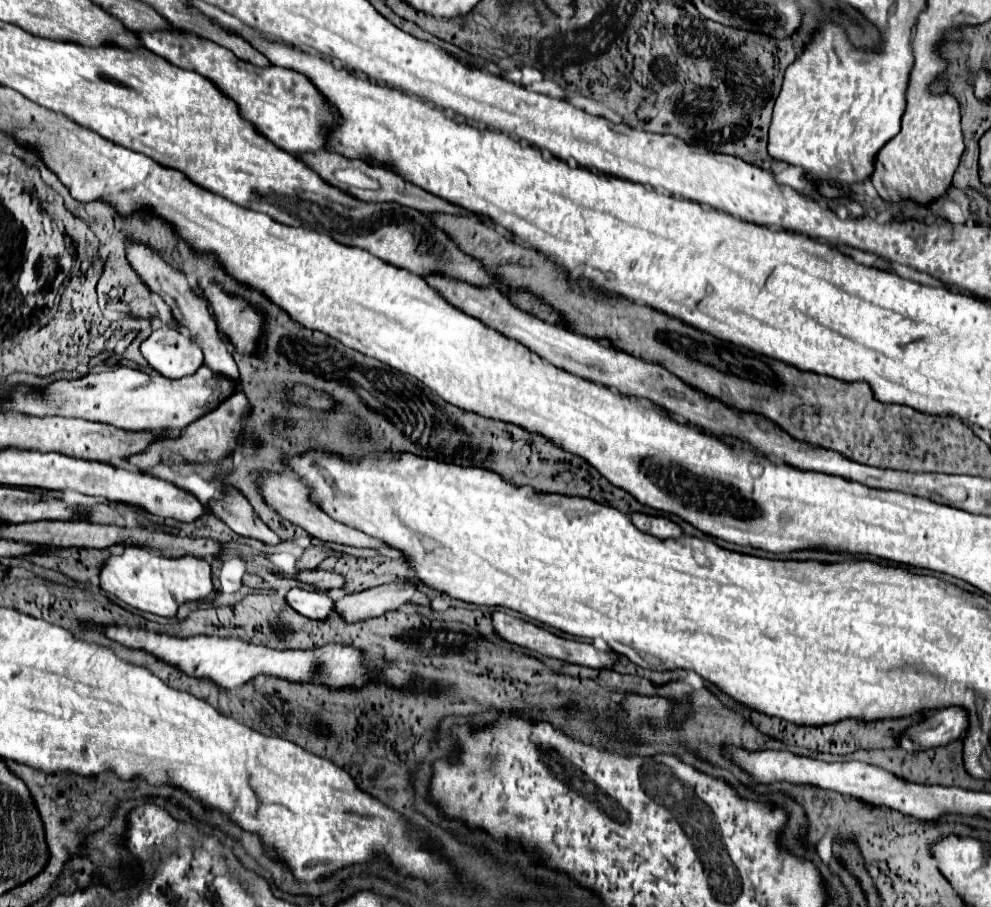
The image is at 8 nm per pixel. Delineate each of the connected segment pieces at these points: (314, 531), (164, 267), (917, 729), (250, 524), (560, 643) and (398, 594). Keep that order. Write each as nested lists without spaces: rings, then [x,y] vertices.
[[[267,472],[265,476],[261,476],[261,492],[263,492],[263,498],[265,502],[277,512],[281,514],[283,518],[291,520],[293,524],[301,526],[303,530],[307,530],[309,536],[321,540],[321,542],[335,542],[335,544],[343,544],[343,546],[355,546],[355,548],[385,548],[387,544],[381,542],[381,540],[375,540],[355,528],[349,528],[333,518],[329,518],[323,508],[317,508],[317,504],[313,504],[313,500],[309,500],[309,488],[305,488],[305,484],[301,484],[301,480],[297,480],[297,476],[293,474],[273,474],[273,472]]]
[[[129,242],[129,244],[127,244],[127,260],[129,260],[129,264],[133,266],[133,270],[141,276],[141,280],[149,286],[149,290],[155,292],[155,294],[159,294],[159,296],[165,300],[165,304],[171,308],[175,320],[177,320],[181,326],[185,326],[185,328],[189,330],[191,338],[203,348],[205,364],[207,364],[209,368],[213,368],[213,372],[219,372],[219,374],[223,374],[223,376],[231,376],[233,380],[239,380],[237,364],[235,364],[233,356],[229,354],[225,342],[221,340],[221,336],[219,336],[219,332],[217,332],[217,326],[215,326],[215,322],[211,320],[211,316],[209,316],[209,312],[207,312],[207,304],[205,304],[201,298],[197,298],[197,296],[193,294],[193,290],[191,290],[187,278],[185,278],[179,270],[173,270],[169,264],[165,264],[165,262],[161,260],[161,256],[159,256],[153,248],[149,248],[149,246],[145,246],[145,244]]]
[[[945,708],[919,724],[913,724],[903,730],[903,738],[913,742],[913,750],[929,750],[937,746],[945,746],[957,738],[967,728],[967,712],[961,708]]]
[[[237,490],[225,492],[223,500],[209,500],[209,506],[239,536],[259,540],[267,546],[277,546],[281,542],[273,530],[269,530],[261,520],[255,518],[251,504]]]
[[[495,612],[493,614],[493,628],[495,632],[509,640],[511,644],[517,644],[517,646],[523,646],[523,648],[529,648],[533,652],[539,652],[543,656],[551,656],[551,658],[559,658],[559,660],[565,660],[565,662],[571,662],[571,664],[579,664],[579,666],[589,666],[589,668],[607,668],[607,670],[613,670],[615,668],[615,652],[611,652],[609,648],[595,648],[593,644],[585,644],[585,642],[579,642],[579,640],[569,640],[569,638],[561,638],[561,636],[555,636],[551,632],[547,632],[545,628],[537,626],[535,622],[527,622],[523,618],[517,618],[517,616],[511,616],[511,614],[505,614],[505,612]]]
[[[405,580],[377,586],[357,594],[345,594],[339,602],[335,602],[335,612],[339,612],[349,622],[369,616],[381,616],[385,612],[399,610],[407,602],[413,602],[415,590],[417,586]]]

